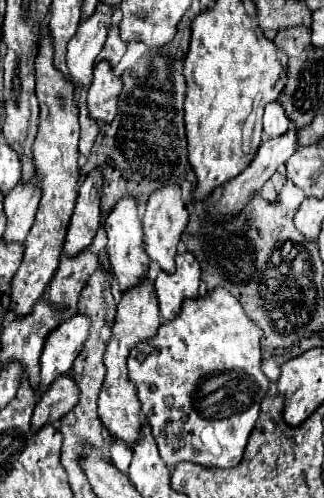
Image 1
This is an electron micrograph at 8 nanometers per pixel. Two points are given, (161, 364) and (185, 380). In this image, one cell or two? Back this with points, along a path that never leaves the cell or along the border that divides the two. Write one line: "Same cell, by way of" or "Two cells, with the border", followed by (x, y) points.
Same cell, by way of (173, 368)

